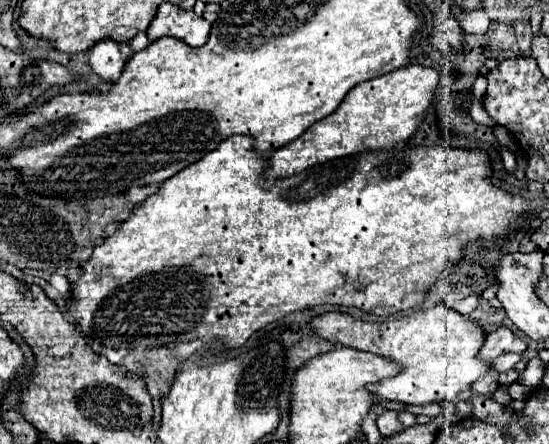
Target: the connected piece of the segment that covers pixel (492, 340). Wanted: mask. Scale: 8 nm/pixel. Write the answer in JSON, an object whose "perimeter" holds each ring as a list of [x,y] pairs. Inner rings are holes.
{"perimeter":[[[498,328],[490,334],[486,334],[486,340],[478,352],[478,358],[484,362],[494,360],[496,356],[504,354],[504,352],[518,352],[522,354],[526,350],[526,342],[524,340],[516,340],[514,332],[508,328]]]}

